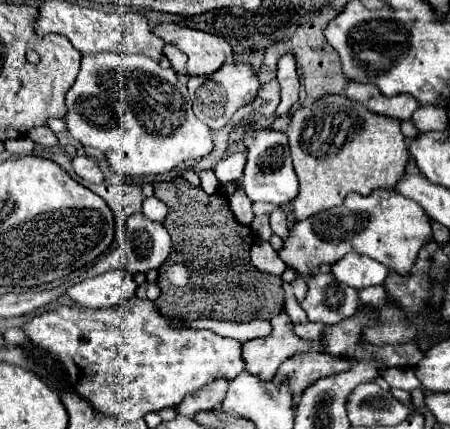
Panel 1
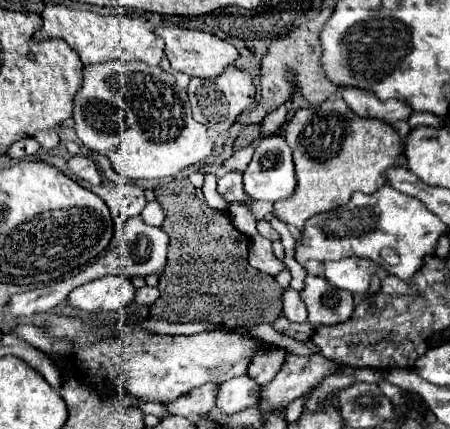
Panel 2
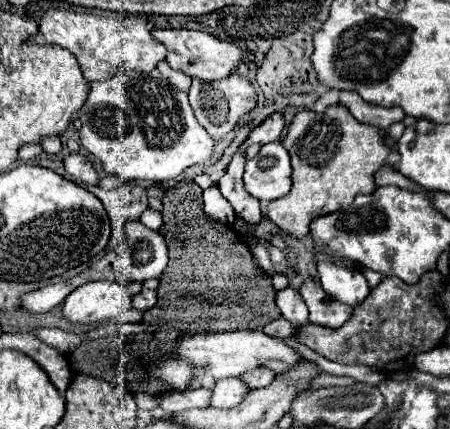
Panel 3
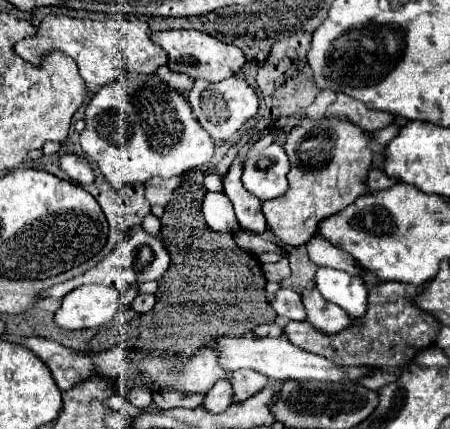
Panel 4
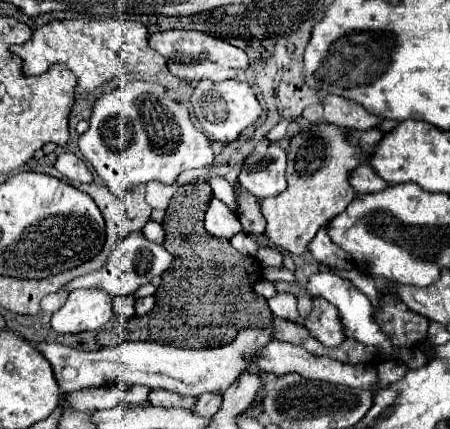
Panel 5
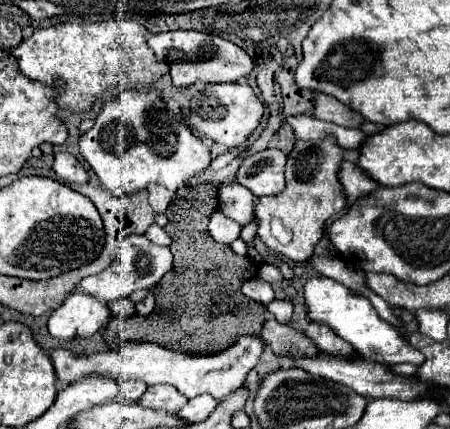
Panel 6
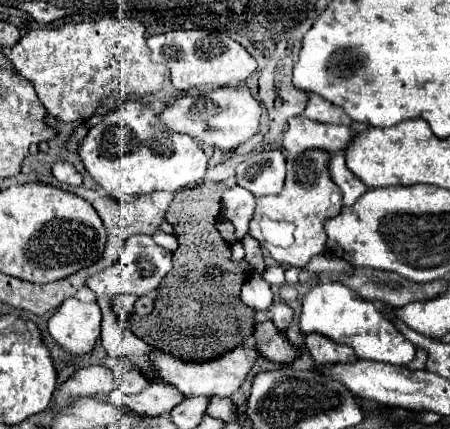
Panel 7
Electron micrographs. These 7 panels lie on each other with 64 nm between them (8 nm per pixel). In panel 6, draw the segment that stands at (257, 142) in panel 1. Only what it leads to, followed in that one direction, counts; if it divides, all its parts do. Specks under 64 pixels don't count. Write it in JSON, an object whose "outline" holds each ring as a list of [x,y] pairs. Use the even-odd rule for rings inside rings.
{"outline":[[[266,148],[242,160],[236,180],[258,198],[272,196],[284,190],[284,166],[286,154],[278,148]]]}

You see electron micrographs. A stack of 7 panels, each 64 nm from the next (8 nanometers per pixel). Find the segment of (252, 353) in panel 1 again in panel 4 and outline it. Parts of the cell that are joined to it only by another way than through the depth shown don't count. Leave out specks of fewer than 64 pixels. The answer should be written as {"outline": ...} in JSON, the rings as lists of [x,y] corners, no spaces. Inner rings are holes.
{"outline":[[[242,370],[242,372],[236,372],[232,382],[234,382],[234,388],[236,388],[236,402],[240,402],[240,400],[246,400],[248,396],[252,396],[254,392],[260,392],[268,384],[268,376],[264,376],[264,374],[244,374],[244,370]]]}

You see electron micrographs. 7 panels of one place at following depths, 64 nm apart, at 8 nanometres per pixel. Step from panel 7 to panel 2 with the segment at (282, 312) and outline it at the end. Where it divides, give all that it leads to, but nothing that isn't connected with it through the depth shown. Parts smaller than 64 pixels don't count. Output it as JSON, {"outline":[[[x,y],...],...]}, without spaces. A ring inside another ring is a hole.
{"outline":[[[288,288],[282,296],[282,302],[284,302],[284,314],[288,320],[306,322],[306,308],[304,308],[304,302],[300,300],[300,294],[296,290]]]}

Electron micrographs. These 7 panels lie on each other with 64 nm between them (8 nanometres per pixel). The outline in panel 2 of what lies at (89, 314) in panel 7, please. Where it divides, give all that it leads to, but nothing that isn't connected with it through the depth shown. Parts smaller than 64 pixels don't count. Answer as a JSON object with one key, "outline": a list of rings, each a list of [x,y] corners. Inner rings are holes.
{"outline":[[[102,276],[74,288],[68,294],[68,302],[88,314],[118,312],[134,300],[134,292],[136,288],[128,276]]]}

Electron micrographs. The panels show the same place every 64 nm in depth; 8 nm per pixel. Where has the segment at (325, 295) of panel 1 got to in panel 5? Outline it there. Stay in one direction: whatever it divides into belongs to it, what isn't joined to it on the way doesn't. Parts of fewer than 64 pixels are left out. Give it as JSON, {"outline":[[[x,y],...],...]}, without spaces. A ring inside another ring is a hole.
{"outline":[[[312,300],[312,310],[306,314],[306,328],[326,346],[338,346],[344,340],[340,314],[324,300]]]}

